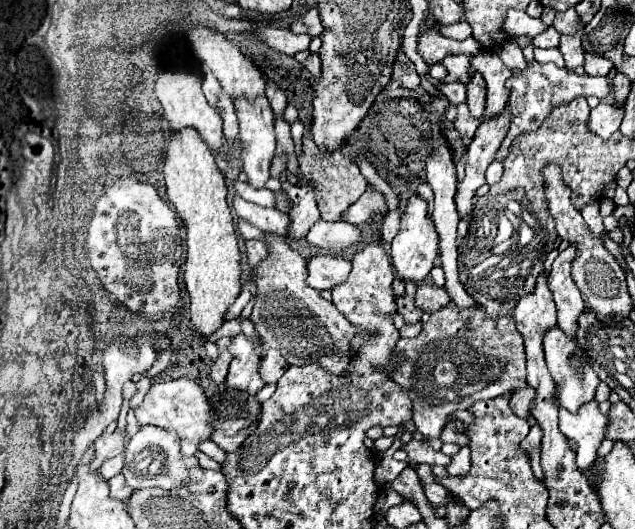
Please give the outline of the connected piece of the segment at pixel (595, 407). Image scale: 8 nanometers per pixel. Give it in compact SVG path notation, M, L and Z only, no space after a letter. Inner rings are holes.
M557 388L553 390L553 398L555 406L559 408L559 430L577 442L577 466L583 474L589 474L589 468L597 460L597 448L603 442L607 430L607 416L599 412L599 404L595 400L583 404L573 414L559 404Z

